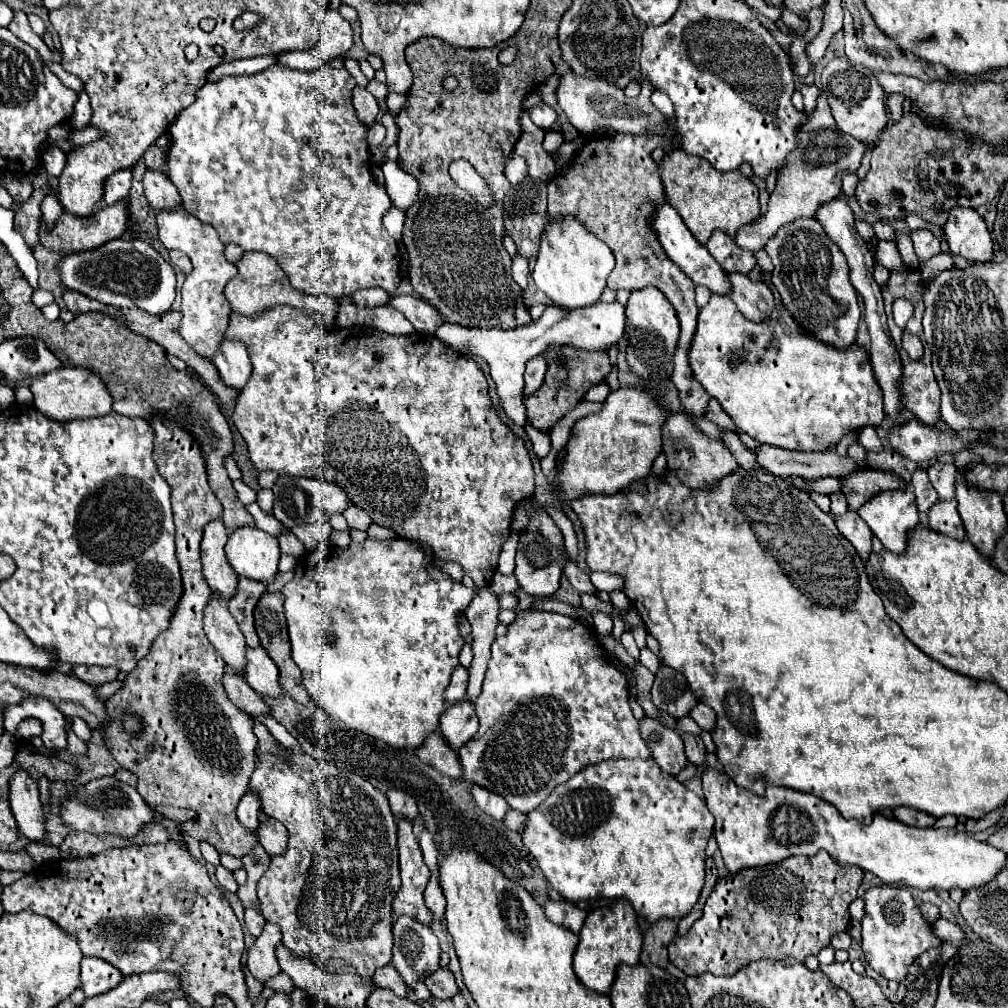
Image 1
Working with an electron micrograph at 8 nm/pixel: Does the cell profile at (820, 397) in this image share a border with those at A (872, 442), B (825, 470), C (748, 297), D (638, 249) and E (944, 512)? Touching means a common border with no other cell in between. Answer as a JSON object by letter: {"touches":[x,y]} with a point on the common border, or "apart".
{"A":{"touches":[866,426]},"B":{"touches":[795,450]},"C":{"touches":[743,314]},"D":{"touches":[689,362]},"E":"apart"}

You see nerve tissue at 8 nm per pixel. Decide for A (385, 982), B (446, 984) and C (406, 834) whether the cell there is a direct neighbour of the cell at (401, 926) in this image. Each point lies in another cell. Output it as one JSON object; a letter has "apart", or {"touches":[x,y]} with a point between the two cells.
{"A":{"touches":[400,976]},"B":{"touches":[430,973]},"C":{"touches":[414,918]}}

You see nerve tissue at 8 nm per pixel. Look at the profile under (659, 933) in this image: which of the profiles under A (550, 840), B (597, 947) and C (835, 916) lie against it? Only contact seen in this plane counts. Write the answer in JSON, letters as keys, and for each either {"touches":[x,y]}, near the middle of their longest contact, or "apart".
{"A":{"touches":[664,919]},"B":{"touches":[641,948]},"C":{"touches":[667,949]}}

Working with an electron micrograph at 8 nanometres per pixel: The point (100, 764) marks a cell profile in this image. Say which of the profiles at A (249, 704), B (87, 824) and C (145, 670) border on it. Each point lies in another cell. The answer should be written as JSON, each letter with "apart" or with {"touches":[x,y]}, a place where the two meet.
{"A":"apart","B":{"touches":[97,778]},"C":{"touches":[108,749]}}

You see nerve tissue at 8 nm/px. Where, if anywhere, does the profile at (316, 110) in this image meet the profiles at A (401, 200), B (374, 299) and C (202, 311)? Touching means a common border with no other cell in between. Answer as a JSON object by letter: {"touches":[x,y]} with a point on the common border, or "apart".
{"A":{"touches":[388,195]},"B":{"touches":[372,287]},"C":{"touches":[206,224]}}

